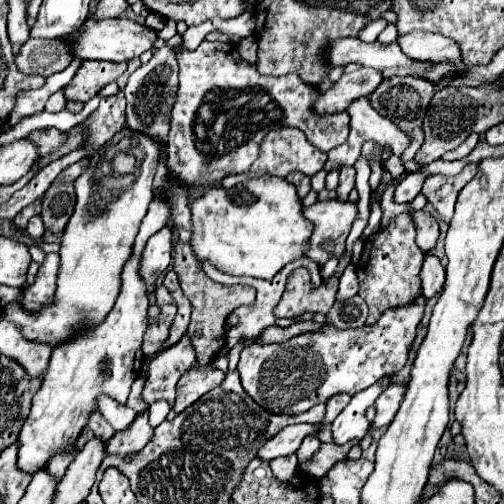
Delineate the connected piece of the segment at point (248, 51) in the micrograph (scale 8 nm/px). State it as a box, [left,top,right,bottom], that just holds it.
[238,36,256,62]

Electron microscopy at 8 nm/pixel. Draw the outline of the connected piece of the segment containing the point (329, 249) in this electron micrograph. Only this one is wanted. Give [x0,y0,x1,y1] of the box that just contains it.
[304,198,358,264]

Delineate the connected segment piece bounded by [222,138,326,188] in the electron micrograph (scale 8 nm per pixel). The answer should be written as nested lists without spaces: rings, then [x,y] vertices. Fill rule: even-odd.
[[[264,138],[260,146],[260,156],[256,164],[252,164],[246,176],[228,176],[222,180],[224,188],[232,188],[240,184],[240,178],[256,178],[256,176],[278,176],[286,178],[290,172],[298,170],[306,176],[314,176],[326,164],[326,154],[308,144],[306,138]]]

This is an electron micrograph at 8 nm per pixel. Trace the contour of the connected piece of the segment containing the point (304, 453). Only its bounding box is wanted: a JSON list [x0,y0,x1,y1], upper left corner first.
[296,436,322,463]

